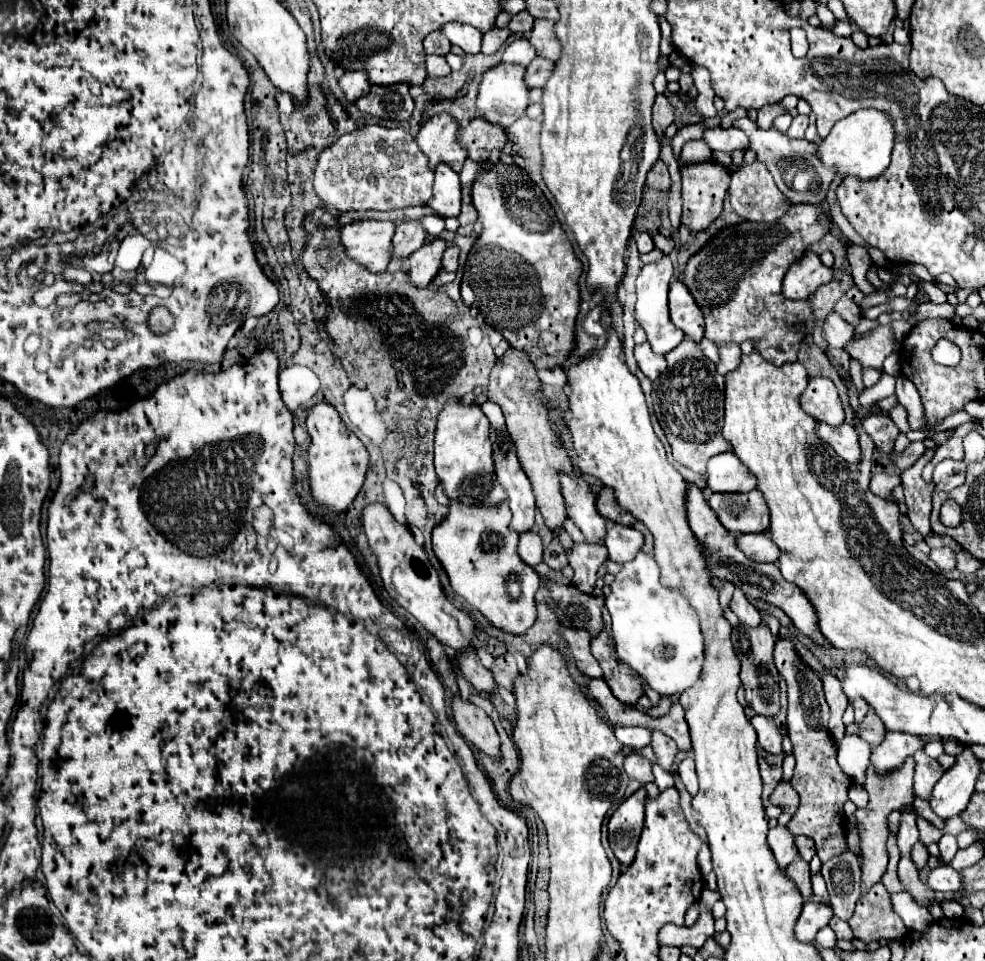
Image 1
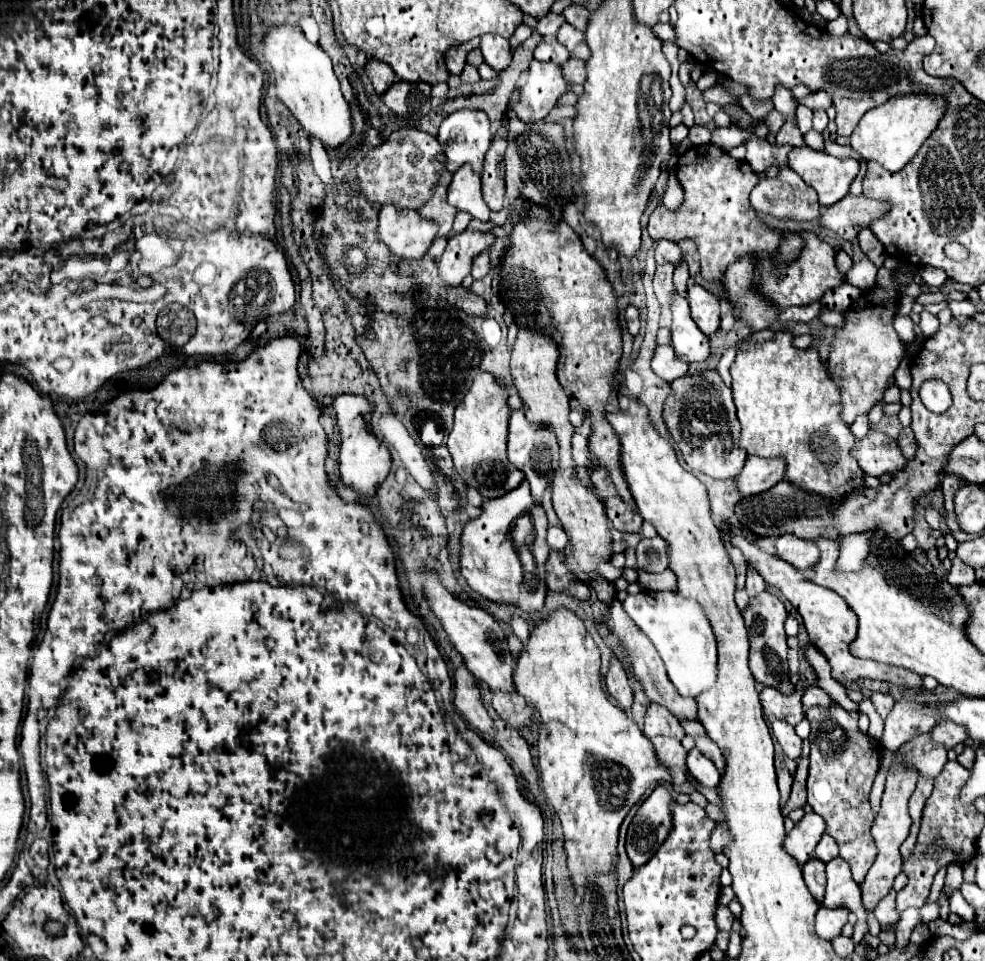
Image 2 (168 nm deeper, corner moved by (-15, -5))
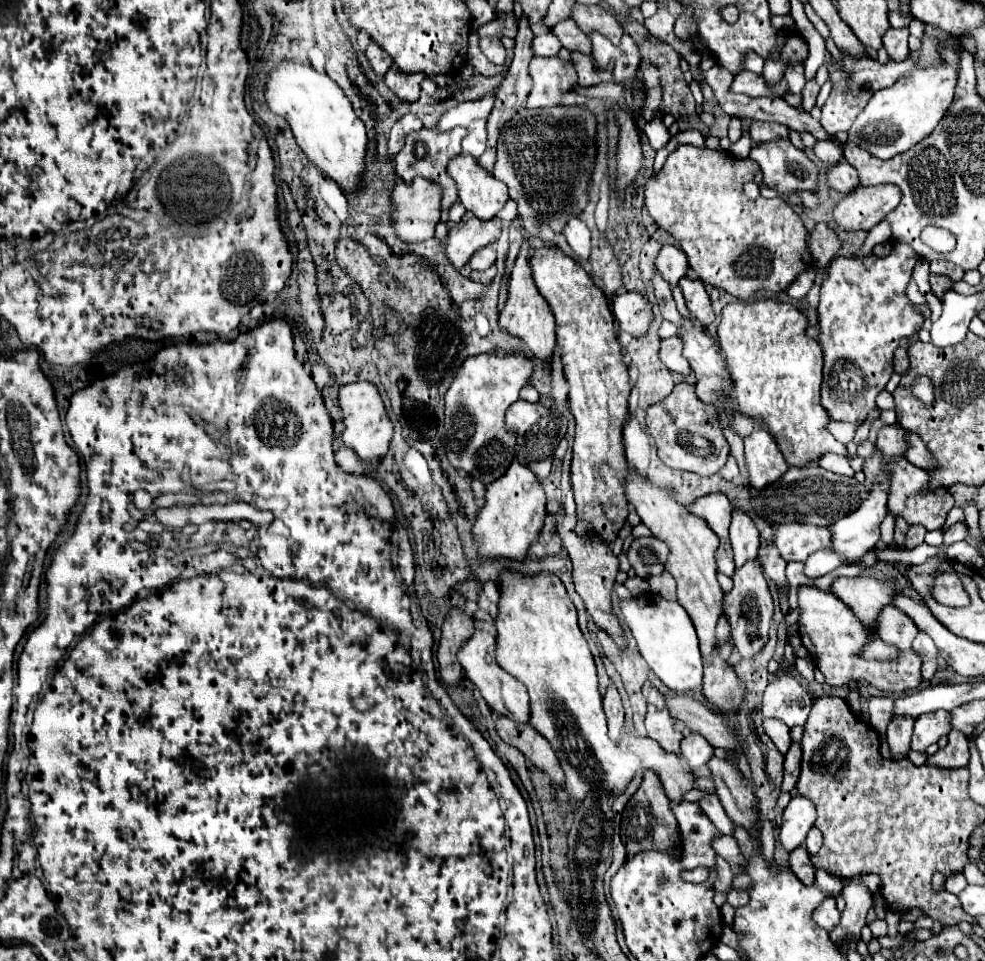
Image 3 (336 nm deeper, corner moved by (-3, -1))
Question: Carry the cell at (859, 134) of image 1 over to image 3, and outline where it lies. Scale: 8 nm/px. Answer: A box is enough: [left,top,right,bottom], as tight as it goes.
[847,49,957,161]

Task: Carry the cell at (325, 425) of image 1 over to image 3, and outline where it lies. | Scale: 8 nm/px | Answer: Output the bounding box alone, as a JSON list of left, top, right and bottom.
[339,383,393,463]

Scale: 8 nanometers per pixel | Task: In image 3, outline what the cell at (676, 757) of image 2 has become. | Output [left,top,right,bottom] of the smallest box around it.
[645,705,683,753]

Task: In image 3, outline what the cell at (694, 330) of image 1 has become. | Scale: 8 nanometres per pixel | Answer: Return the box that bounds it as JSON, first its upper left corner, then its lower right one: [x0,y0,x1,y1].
[679,277,715,325]

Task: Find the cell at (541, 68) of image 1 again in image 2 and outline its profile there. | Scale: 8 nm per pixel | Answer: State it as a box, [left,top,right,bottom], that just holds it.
[561,59,587,83]

